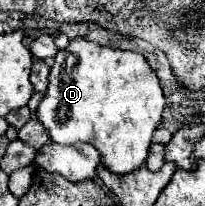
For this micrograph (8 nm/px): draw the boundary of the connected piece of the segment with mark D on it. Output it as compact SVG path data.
M75 38L69 42L65 50L59 50L55 56L55 64L51 66L49 74L49 88L37 108L37 118L49 130L53 142L57 144L89 142L99 150L101 162L111 172L127 174L137 170L145 162L153 130L161 124L163 108L165 108L165 96L159 86L159 78L157 74L153 74L149 62L145 62L145 56L131 50L101 46L85 38Z

